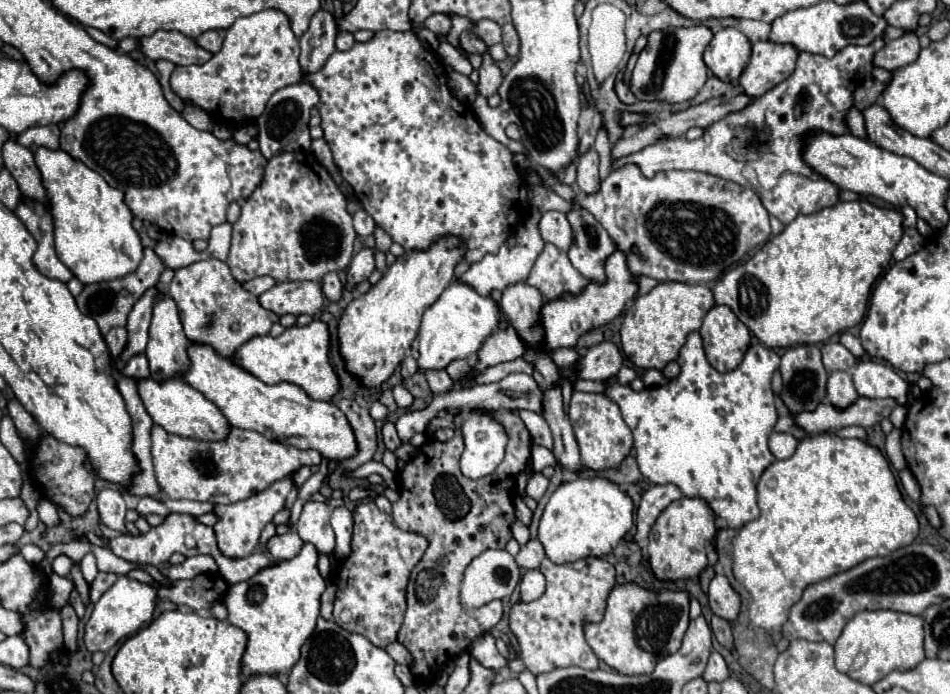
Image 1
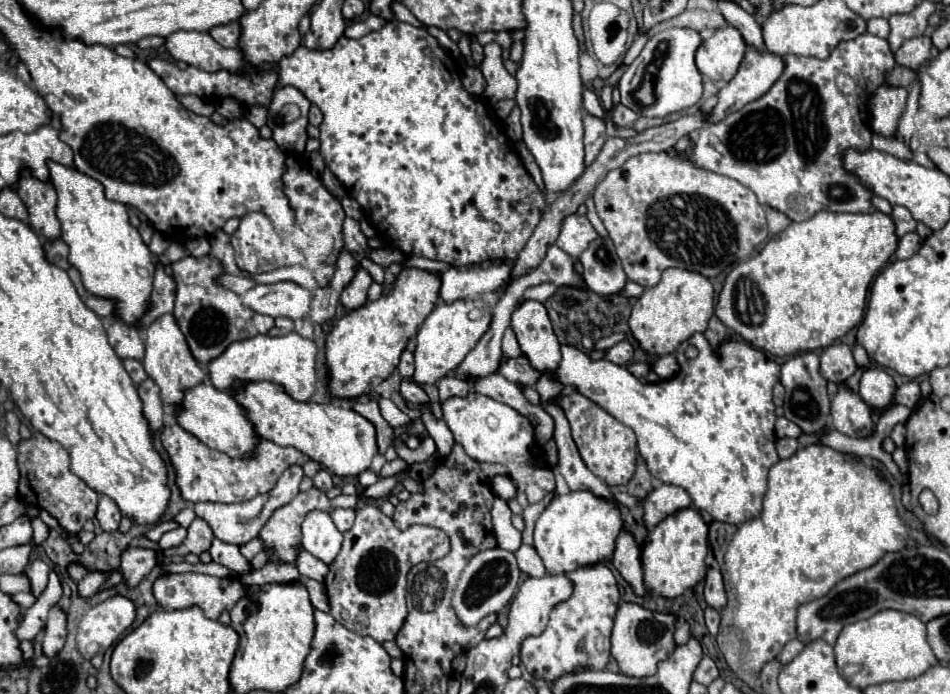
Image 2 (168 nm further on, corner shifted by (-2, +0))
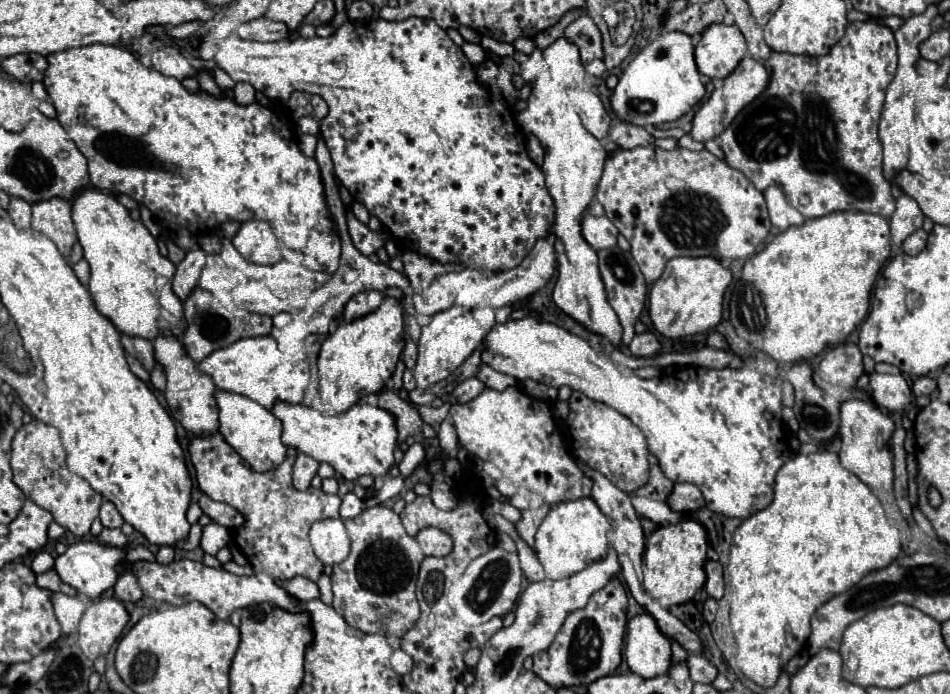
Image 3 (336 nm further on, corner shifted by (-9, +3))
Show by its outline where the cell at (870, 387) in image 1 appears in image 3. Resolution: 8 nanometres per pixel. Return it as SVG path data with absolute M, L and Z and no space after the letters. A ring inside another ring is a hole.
M875 372L871 376L869 390L873 394L873 400L891 412L903 410L911 402L911 388L903 376Z

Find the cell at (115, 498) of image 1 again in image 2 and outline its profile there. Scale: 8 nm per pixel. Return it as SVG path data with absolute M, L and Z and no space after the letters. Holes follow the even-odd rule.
M102 495L100 497L96 519L98 519L98 523L100 523L100 527L104 531L116 531L118 529L120 519L122 519L122 513L120 513L118 505L108 495Z

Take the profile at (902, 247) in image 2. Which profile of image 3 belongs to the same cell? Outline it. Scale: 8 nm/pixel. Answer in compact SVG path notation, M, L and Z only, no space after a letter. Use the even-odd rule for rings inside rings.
M919 228L903 242L903 252L915 256L917 252L921 252L921 248L925 248L925 244L927 244L927 232L923 228Z

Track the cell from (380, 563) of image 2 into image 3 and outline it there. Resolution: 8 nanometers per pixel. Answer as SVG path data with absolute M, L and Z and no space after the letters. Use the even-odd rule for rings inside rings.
M385 504L365 508L361 516L345 520L345 526L351 538L351 554L333 566L333 608L349 626L365 634L401 638L419 618L415 584L421 560L427 554L449 554L453 540L439 528L425 528L411 538L399 516Z

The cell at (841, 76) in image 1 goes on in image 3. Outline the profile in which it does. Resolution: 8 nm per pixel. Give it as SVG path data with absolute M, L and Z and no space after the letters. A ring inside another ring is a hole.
M869 18L865 22L849 22L847 30L845 30L845 36L831 48L829 54L825 54L825 56L795 56L795 54L771 52L767 64L771 66L769 86L745 110L741 110L739 116L733 120L733 124L719 136L721 148L723 148L725 158L727 158L727 164L731 168L741 170L755 184L755 188L761 190L761 192L771 184L781 186L785 196L789 198L789 202L805 218L819 218L819 216L827 216L827 214L837 212L837 210L871 212L871 214L879 214L883 218L889 218L895 212L895 198L891 196L891 182L887 182L885 176L883 176L883 164L881 164L883 156L881 156L881 140L877 136L877 126L879 126L881 108L883 108L883 102L885 102L885 90L891 84L891 80L895 76L895 68L897 68L897 44L895 44L895 38L893 38L893 30L887 28L885 24L881 24L877 18ZM827 98L829 98L829 144L827 144Z

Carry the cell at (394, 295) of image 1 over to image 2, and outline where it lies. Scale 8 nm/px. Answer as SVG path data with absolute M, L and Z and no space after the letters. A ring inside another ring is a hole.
M402 269L392 285L384 285L380 299L368 301L338 319L326 339L330 393L334 397L354 399L370 393L396 369L408 339L418 333L418 327L438 303L442 285L438 275L424 269Z

